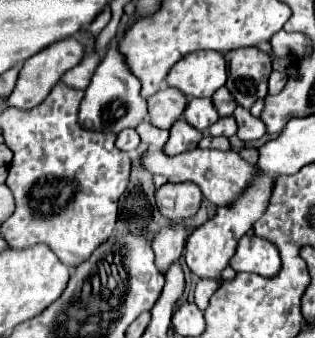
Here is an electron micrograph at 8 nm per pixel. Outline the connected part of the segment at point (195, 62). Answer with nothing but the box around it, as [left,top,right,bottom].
[165,50,227,98]

